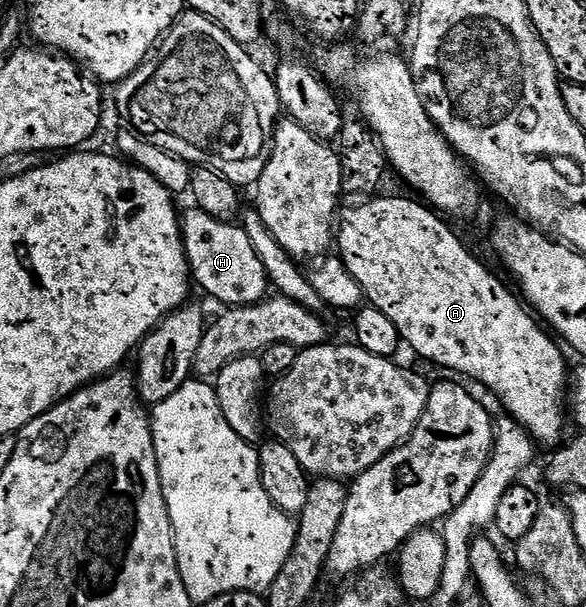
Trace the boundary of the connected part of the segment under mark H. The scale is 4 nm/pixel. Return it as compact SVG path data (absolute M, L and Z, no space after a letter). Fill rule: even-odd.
M189 208L188 213L180 216L180 234L184 238L184 253L188 255L191 279L200 283L206 295L224 304L251 306L261 303L269 295L270 281L262 266L262 258L254 254L254 246L244 227L214 218L201 208Z

